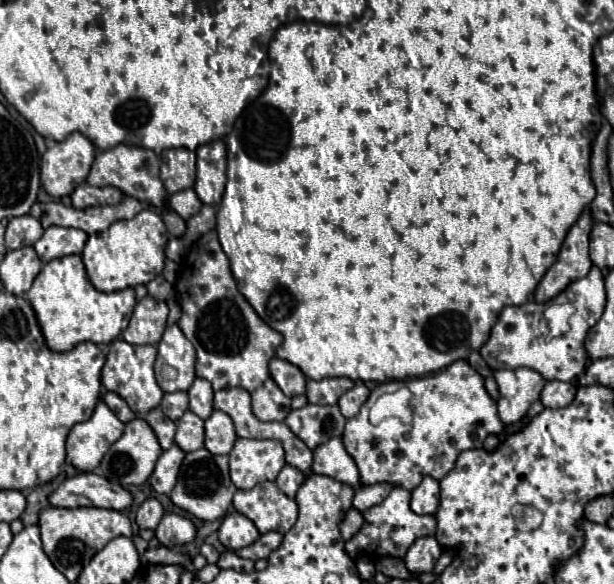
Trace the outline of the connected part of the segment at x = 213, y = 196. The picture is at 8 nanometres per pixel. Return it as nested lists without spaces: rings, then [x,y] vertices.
[[[221,140],[197,149],[195,193],[207,205],[219,205],[225,191],[225,143]]]

